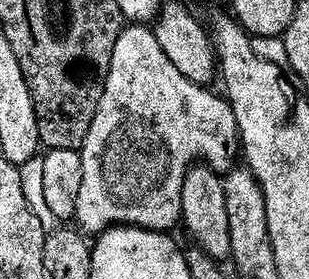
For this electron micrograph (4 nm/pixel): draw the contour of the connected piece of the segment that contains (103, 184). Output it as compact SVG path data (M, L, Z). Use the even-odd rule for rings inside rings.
M122 26L115 49L111 49L111 65L91 129L87 129L87 137L79 148L83 182L79 185L79 197L75 197L73 219L82 232L100 233L118 225L168 232L173 229L169 227L181 223L183 177L195 161L204 161L218 173L233 170L233 158L239 155L235 113L224 94L212 95L209 90L208 86L183 77L183 73L171 65L148 26Z

